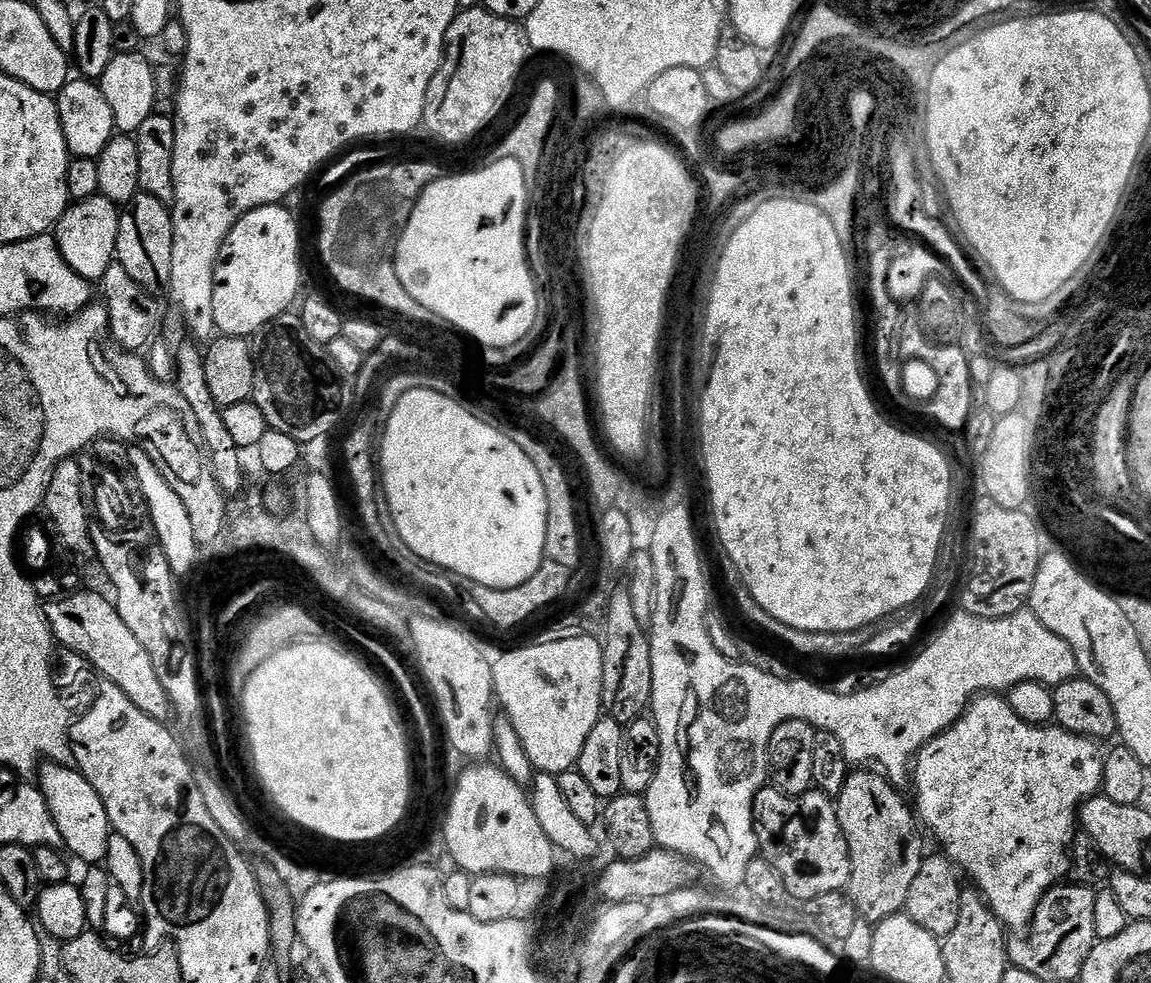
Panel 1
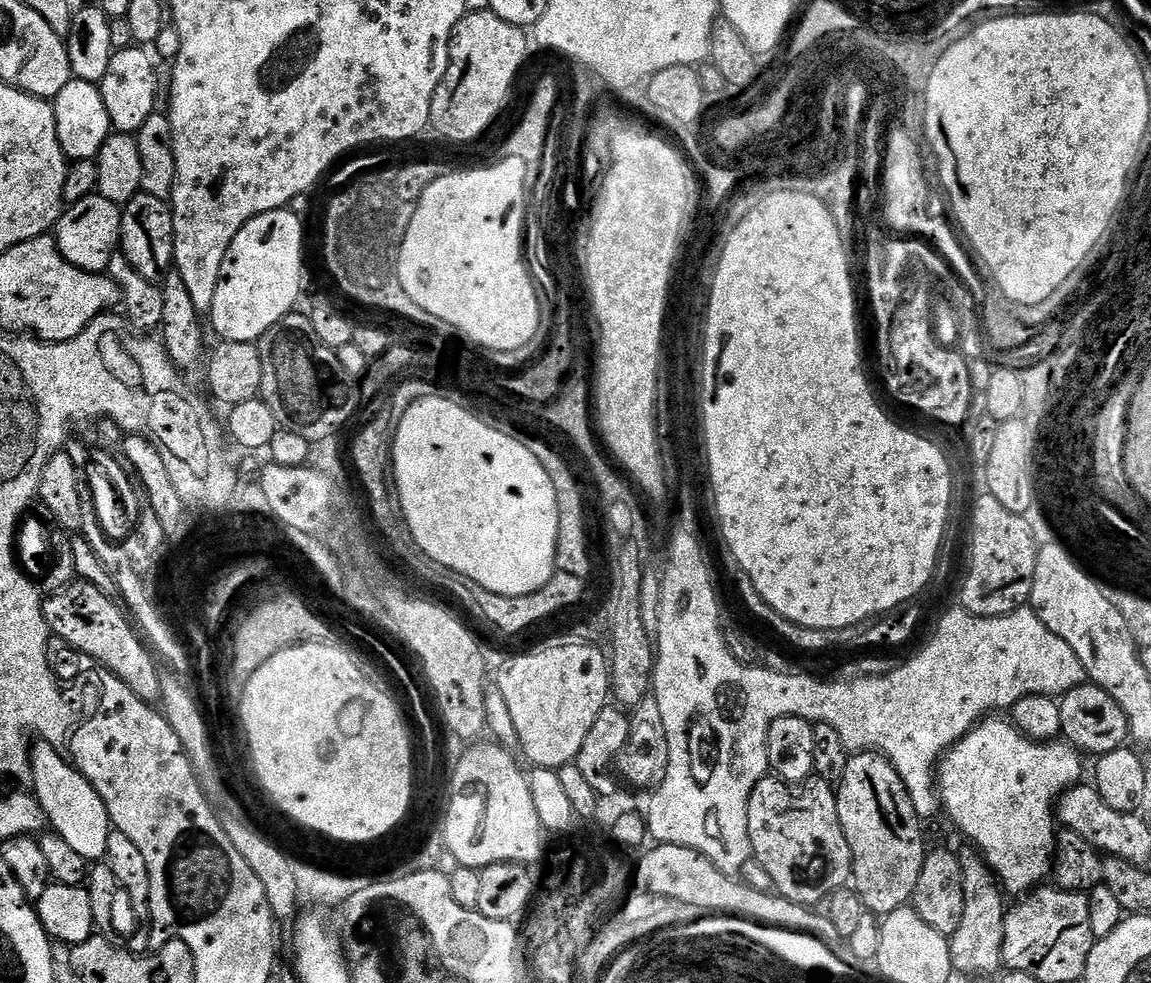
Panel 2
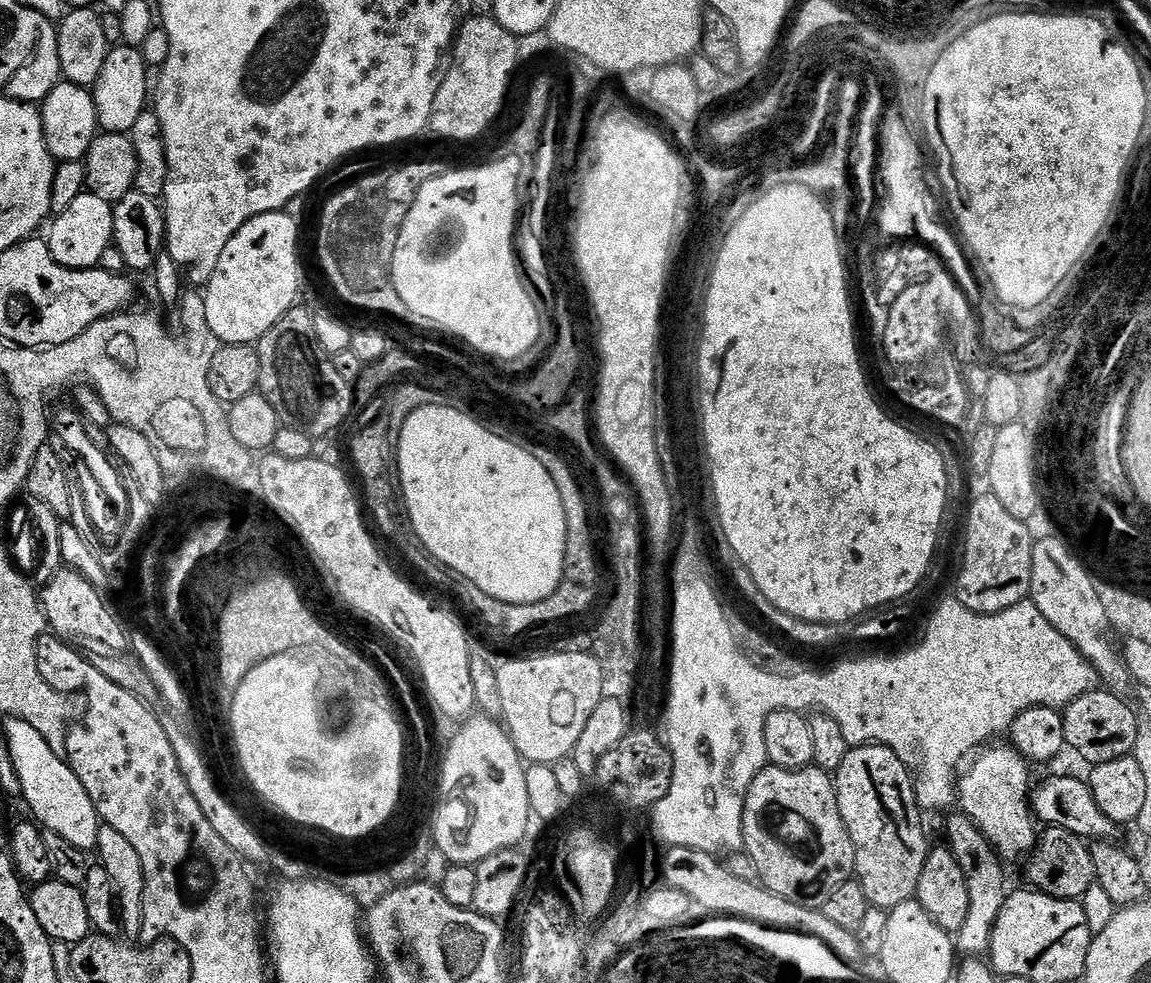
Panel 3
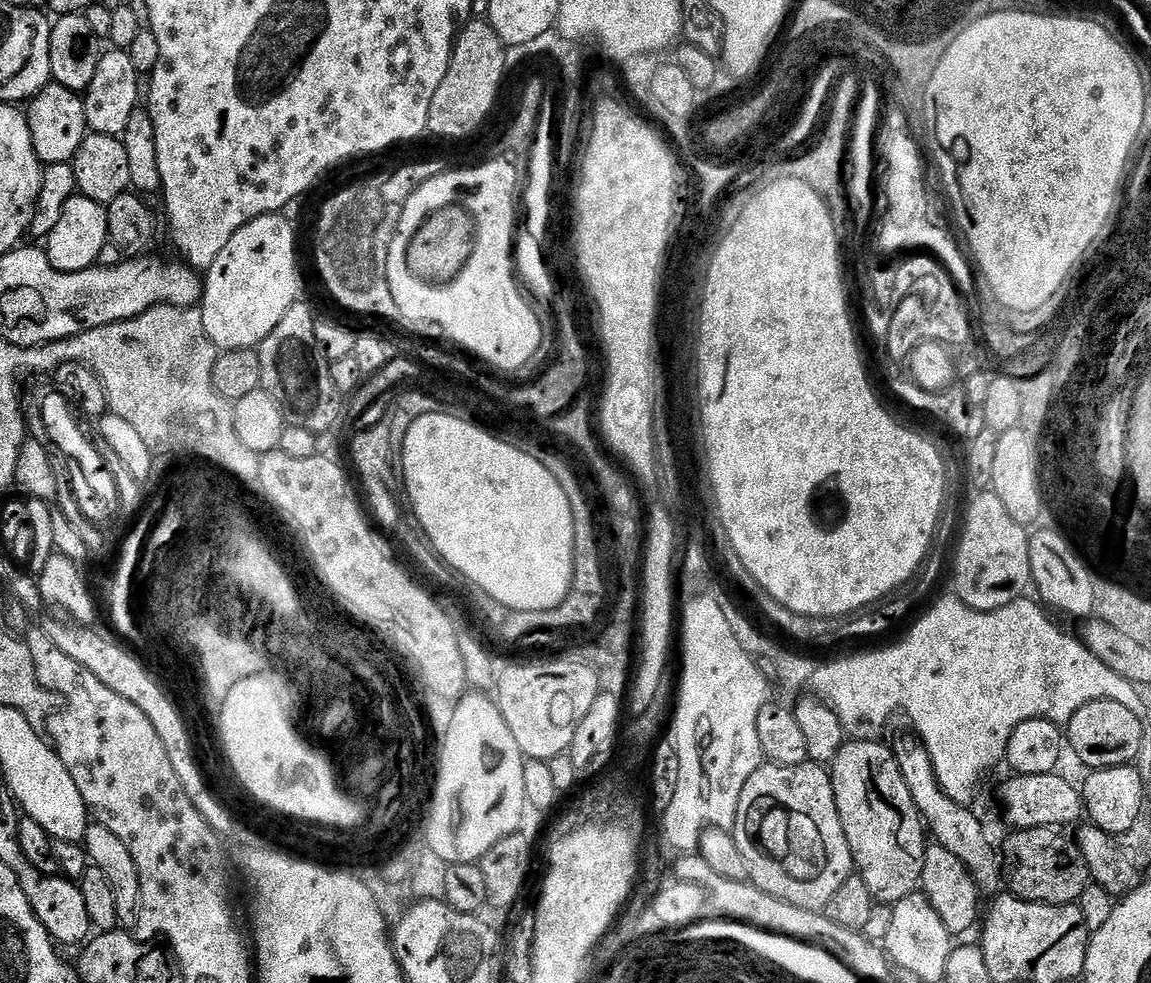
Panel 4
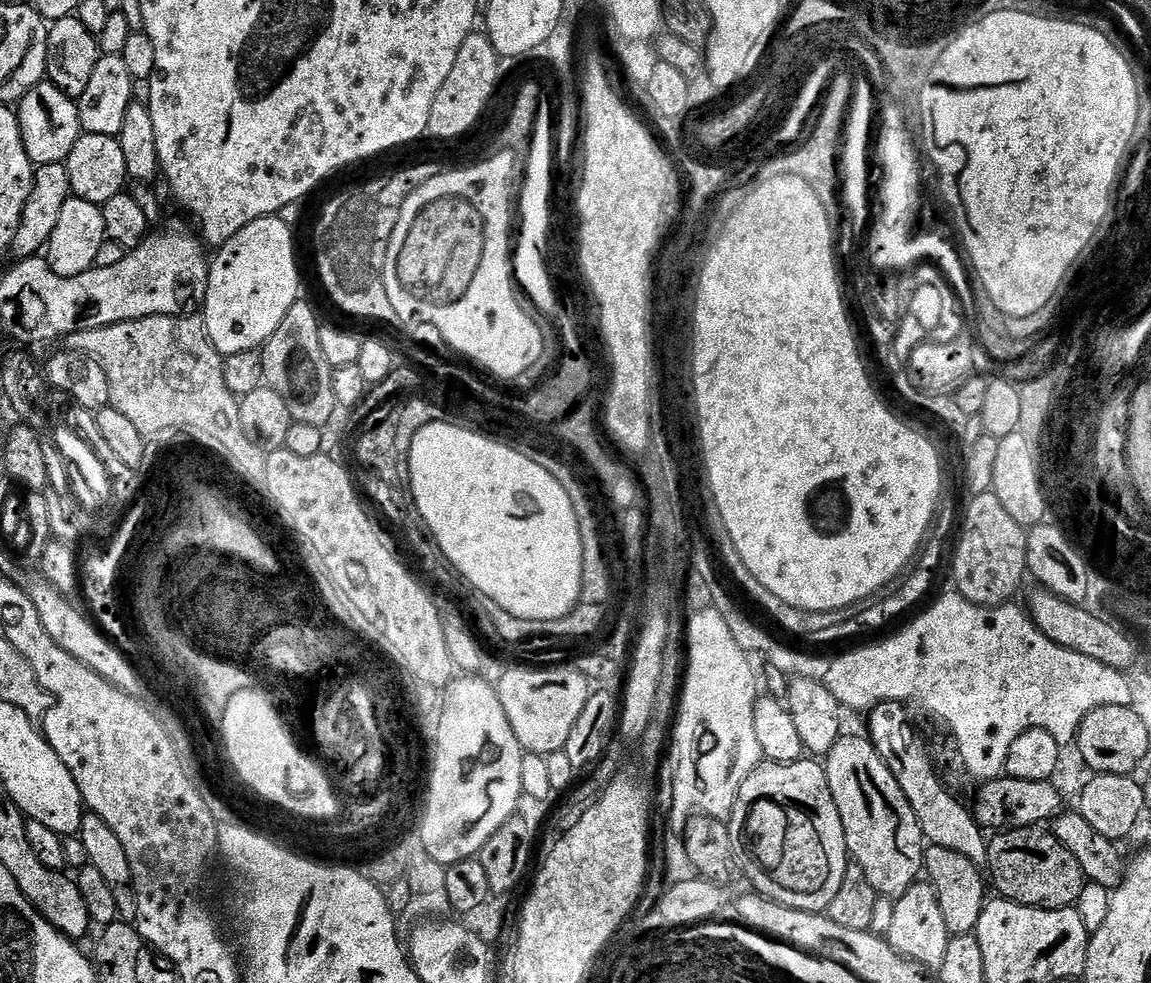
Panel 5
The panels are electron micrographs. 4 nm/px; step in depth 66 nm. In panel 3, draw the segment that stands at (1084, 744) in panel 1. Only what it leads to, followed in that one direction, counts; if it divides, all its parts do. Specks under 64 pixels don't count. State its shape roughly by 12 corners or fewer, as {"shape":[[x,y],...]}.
{"shape":[[1007,743],[958,780],[958,808],[1001,860],[1035,848],[1033,769]]}

